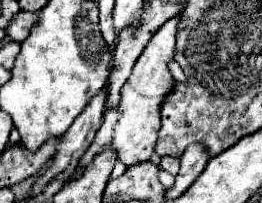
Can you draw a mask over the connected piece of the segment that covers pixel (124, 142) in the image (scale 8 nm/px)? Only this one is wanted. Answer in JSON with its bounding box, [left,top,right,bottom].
[75,16,179,176]

